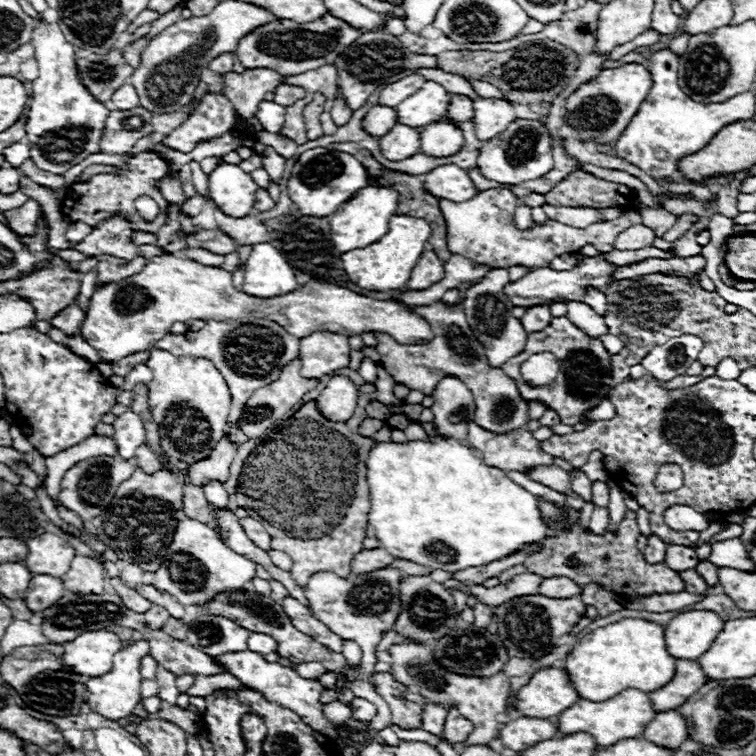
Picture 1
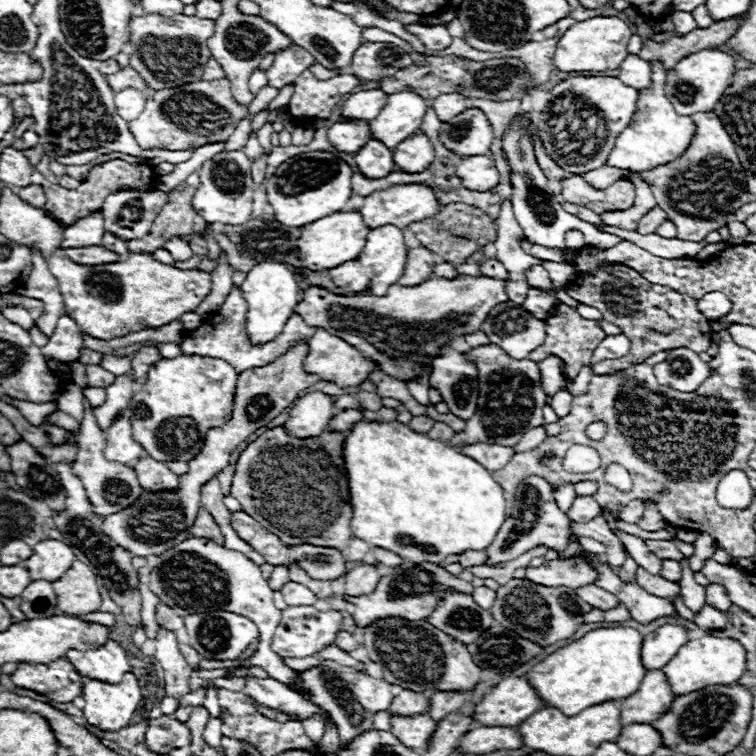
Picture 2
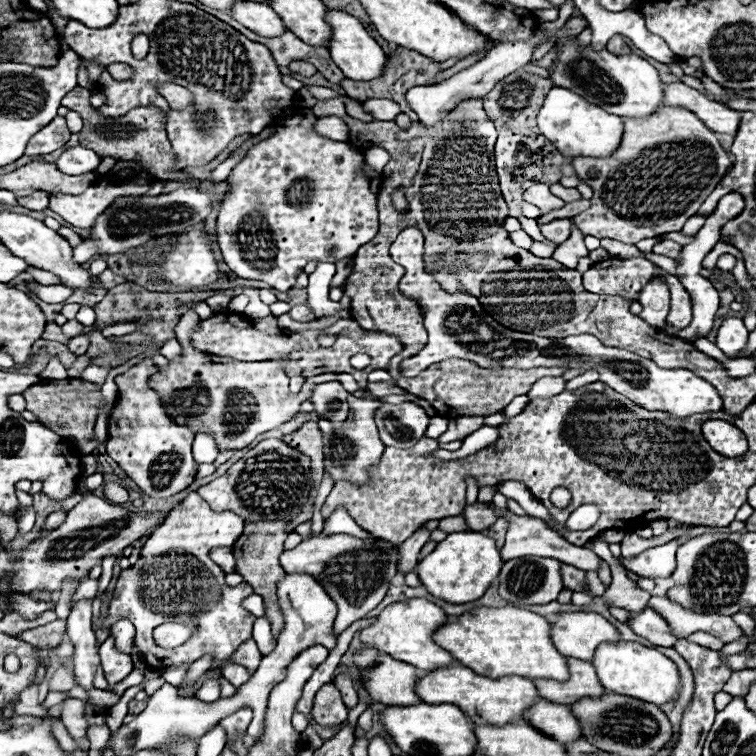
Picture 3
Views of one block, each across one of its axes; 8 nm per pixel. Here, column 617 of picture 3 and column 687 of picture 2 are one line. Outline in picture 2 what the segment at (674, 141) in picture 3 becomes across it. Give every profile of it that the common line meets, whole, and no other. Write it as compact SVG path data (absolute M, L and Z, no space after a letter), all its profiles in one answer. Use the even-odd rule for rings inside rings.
M700 112L692 118L696 122L696 134L688 150L674 162L642 172L642 178L650 184L656 204L666 212L668 220L674 222L678 230L676 238L698 242L704 240L708 232L722 226L722 216L752 202L754 196L746 190L746 172L720 118L714 112Z

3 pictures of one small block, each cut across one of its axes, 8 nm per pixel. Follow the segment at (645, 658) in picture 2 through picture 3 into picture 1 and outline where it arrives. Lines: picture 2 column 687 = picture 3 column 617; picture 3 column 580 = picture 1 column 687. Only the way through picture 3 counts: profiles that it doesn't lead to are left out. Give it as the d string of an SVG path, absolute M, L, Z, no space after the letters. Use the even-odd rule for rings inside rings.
M690 610L674 616L664 628L666 650L678 660L696 660L714 642L724 622L708 610Z

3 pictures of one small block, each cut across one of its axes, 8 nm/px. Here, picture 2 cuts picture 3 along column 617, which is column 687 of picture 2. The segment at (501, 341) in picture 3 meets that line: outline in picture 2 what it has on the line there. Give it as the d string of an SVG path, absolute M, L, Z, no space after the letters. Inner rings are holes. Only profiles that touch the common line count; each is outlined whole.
M688 348L670 350L668 358L652 368L662 386L670 386L680 392L696 390L710 376L710 366Z

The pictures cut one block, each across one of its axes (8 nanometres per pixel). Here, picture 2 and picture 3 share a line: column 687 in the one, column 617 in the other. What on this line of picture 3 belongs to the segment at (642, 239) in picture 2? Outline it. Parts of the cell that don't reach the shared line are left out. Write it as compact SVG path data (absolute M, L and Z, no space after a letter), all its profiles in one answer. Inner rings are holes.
M600 240L600 246L612 256L612 258L636 258L644 256L636 246L632 244L622 244L618 240Z

